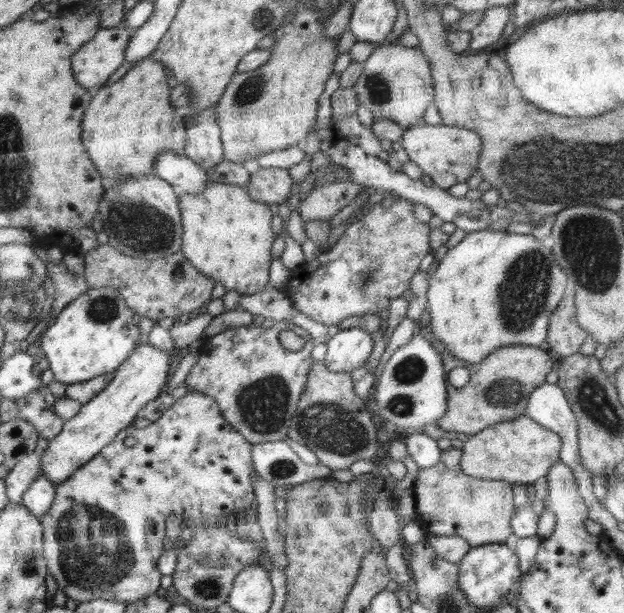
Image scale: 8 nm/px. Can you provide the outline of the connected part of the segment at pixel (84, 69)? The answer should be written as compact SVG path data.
M123 23L113 28L101 28L71 57L74 79L94 94L124 61L124 52L133 31Z

